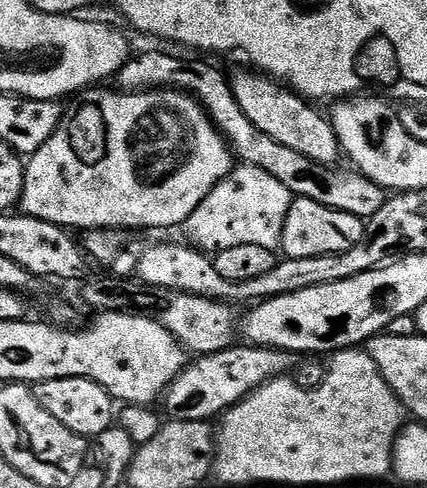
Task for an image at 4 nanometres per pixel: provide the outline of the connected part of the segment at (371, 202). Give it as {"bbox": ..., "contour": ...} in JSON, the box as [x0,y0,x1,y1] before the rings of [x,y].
{"bbox":[118,53,388,219],"contour":[[[143,53],[140,57],[138,54],[119,68],[118,81],[118,88],[129,93],[179,89],[182,93],[191,94],[211,116],[211,122],[219,128],[230,145],[232,154],[238,160],[240,157],[243,165],[256,165],[261,167],[261,171],[269,171],[269,175],[273,175],[273,179],[277,179],[295,197],[313,199],[313,203],[325,203],[325,207],[349,211],[364,219],[377,215],[377,211],[381,211],[388,199],[388,190],[382,189],[362,173],[346,173],[339,169],[340,167],[319,165],[313,159],[305,159],[305,155],[297,155],[297,151],[292,151],[289,147],[281,147],[277,139],[269,139],[269,135],[249,123],[249,115],[241,111],[241,103],[237,103],[233,95],[228,74],[223,74],[217,66],[210,65],[207,61],[186,61],[185,58],[174,57],[171,53]]]}

